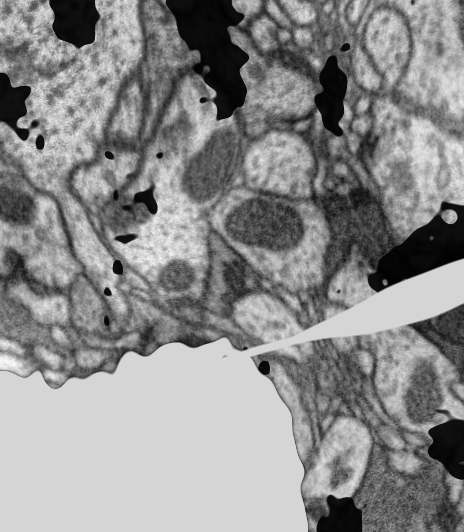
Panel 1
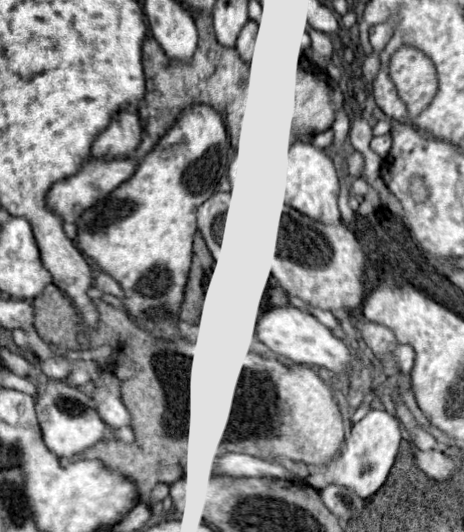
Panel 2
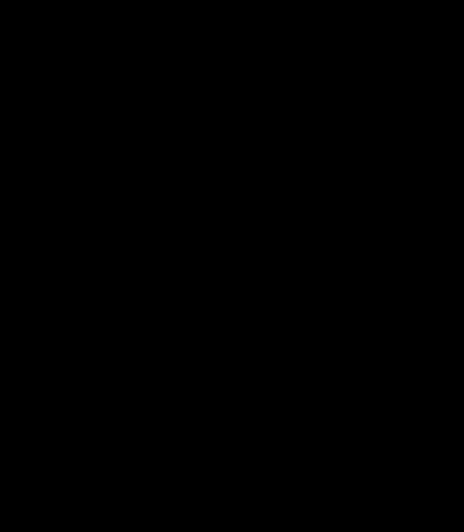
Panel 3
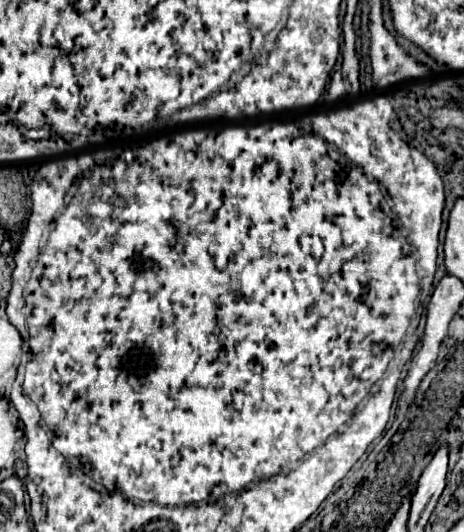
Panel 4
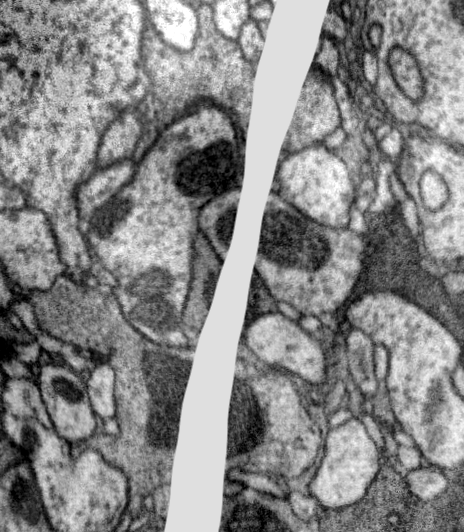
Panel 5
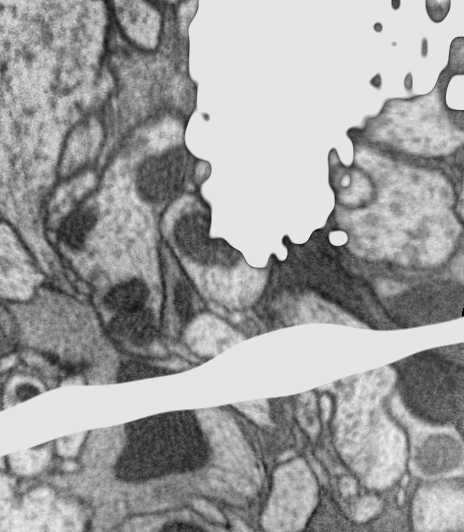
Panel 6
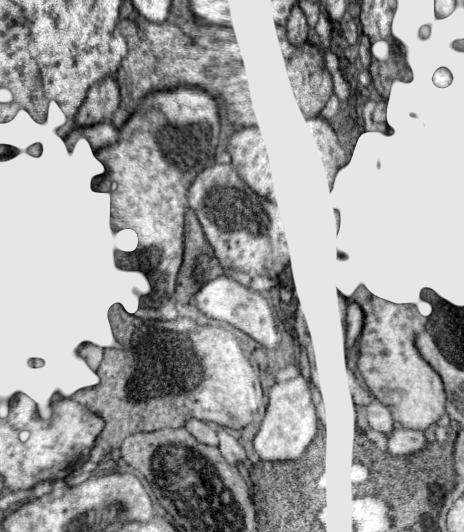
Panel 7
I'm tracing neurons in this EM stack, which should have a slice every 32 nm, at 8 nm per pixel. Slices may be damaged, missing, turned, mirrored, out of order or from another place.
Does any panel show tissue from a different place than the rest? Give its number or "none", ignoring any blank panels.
4

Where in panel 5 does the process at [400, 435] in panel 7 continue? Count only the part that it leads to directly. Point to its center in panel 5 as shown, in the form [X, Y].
[427, 484]

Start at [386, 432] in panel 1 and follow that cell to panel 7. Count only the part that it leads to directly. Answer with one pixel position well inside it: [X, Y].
[380, 418]

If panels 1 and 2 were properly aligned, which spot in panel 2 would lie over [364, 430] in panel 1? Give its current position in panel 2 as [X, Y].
[393, 424]

